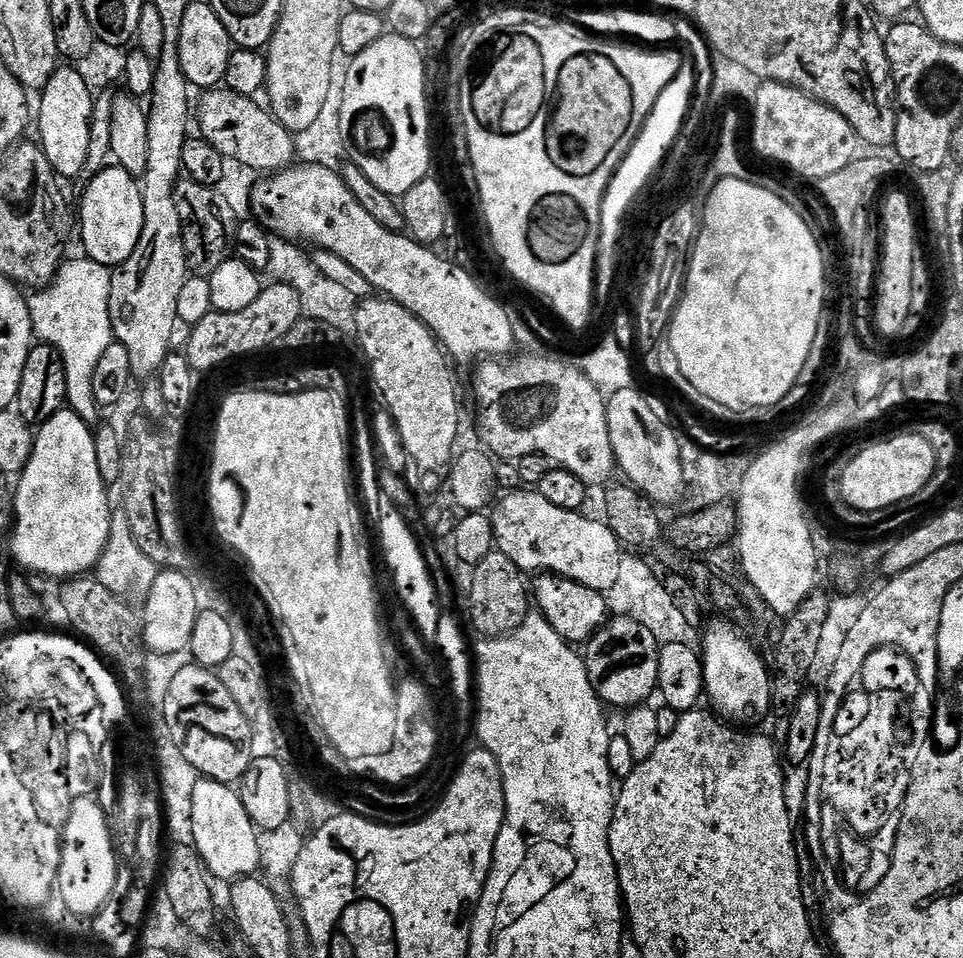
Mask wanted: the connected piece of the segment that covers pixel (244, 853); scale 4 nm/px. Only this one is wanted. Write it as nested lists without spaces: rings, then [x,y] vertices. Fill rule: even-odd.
[[[209,778],[197,779],[192,790],[191,822],[191,843],[200,851],[209,873],[217,881],[235,882],[253,875],[261,867],[261,837],[250,814],[246,814],[246,806],[242,806],[239,791],[233,785]]]

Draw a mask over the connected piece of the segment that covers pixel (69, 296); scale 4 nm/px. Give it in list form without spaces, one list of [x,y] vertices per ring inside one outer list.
[[[87,258],[65,259],[51,284],[41,287],[28,300],[28,309],[32,318],[32,331],[37,341],[52,344],[62,354],[66,366],[66,384],[68,386],[67,407],[76,412],[90,426],[101,423],[102,409],[94,398],[94,370],[102,359],[106,346],[114,342],[112,323],[110,322],[110,286],[113,269]]]

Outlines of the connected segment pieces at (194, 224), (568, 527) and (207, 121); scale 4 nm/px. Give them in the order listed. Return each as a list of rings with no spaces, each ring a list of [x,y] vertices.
[[[181,179],[176,186],[176,199],[182,202],[190,217],[190,223],[184,230],[189,269],[197,276],[210,277],[214,270],[218,270],[218,266],[222,266],[222,262],[226,262],[233,255],[238,219],[234,211],[230,210],[227,198],[215,187],[207,184]]]
[[[509,491],[501,502],[500,509],[494,512],[496,539],[499,551],[513,556],[516,563],[528,574],[557,574],[571,580],[582,582],[594,590],[607,593],[608,588],[615,589],[619,582],[619,566],[622,557],[622,541],[603,519],[591,520],[588,516],[580,516],[579,511],[571,512],[565,508],[554,506],[539,491]]]
[[[227,86],[207,89],[201,96],[204,97],[198,100],[199,135],[209,140],[223,156],[238,158],[260,174],[289,167],[297,159],[293,133],[263,103],[260,105],[259,99],[244,96]]]

